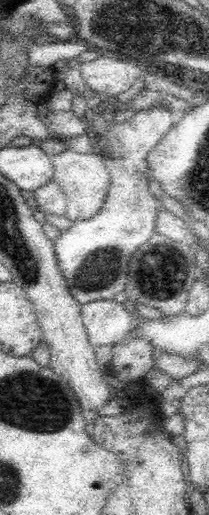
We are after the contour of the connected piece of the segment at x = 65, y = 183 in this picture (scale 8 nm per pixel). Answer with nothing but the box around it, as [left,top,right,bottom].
[50,149,110,221]

